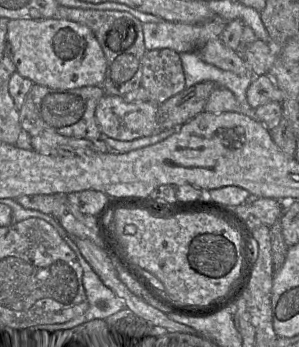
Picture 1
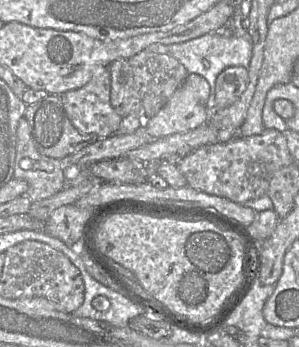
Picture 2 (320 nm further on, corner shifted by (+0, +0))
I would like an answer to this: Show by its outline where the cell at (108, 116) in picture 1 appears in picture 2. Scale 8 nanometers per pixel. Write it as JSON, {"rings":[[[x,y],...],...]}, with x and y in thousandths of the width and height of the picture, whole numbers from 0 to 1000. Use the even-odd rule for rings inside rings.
{"rings":[[[331,190],[278,251],[227,262],[207,280],[214,314],[244,363],[278,386],[351,398],[395,380],[408,337],[368,297],[371,219],[365,190]]]}

